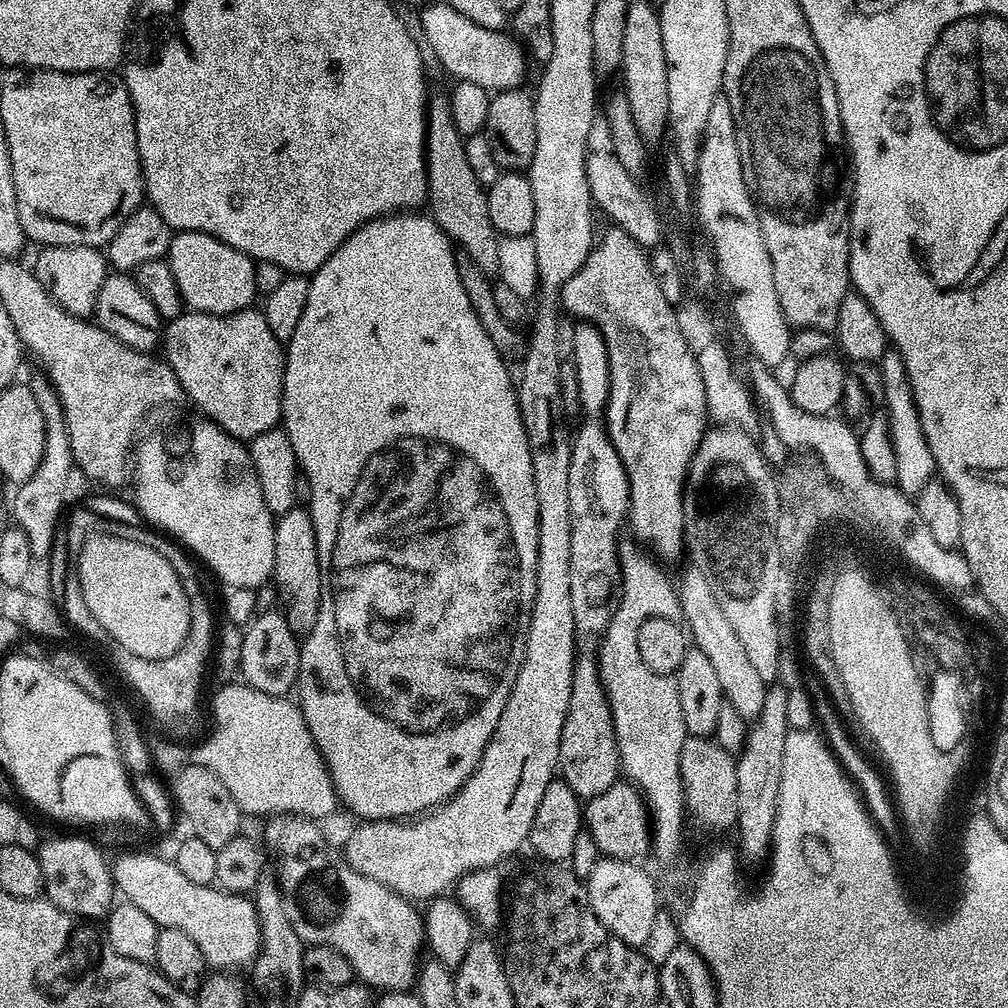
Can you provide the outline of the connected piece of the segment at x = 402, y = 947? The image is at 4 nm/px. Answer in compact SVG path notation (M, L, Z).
M299 814L273 816L267 821L262 840L269 849L280 855L278 883L286 906L286 918L305 945L321 944L338 950L350 962L353 973L369 989L384 992L406 992L415 985L418 969L422 963L420 948L425 947L424 918L421 909L386 886L358 874L348 865L339 847L331 848L326 837L320 833L319 823Z

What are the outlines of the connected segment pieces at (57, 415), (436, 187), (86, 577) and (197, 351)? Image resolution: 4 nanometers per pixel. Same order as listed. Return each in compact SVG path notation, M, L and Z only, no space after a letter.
M37 374L33 380L30 380L30 387L34 398L38 401L38 407L42 409L42 422L44 423L44 433L46 434L46 446L42 450L42 462L38 462L38 470L34 470L34 475L19 485L15 489L16 492L12 496L12 516L15 527L20 528L26 534L27 541L30 542L30 554L33 556L44 555L47 550L52 550L48 547L49 542L56 540L56 527L61 527L60 511L64 508L64 491L68 488L68 479L74 473L74 461L72 451L70 450L70 434L66 430L66 414L62 410L62 402L58 398L58 394L52 389L51 382L48 377L43 374Z
M447 95L436 96L426 104L424 129L424 158L428 166L427 207L437 226L442 229L457 249L467 253L472 263L483 267L485 275L499 271L498 246L501 237L490 222L488 194L485 185L478 182L470 162L466 162L465 137L454 126L454 114L450 114L451 99Z
M96 536L86 542L74 565L90 614L114 642L147 660L161 660L180 649L190 630L190 602L174 566L158 550L123 538Z
M249 306L241 312L231 312L225 316L209 312L185 310L178 318L167 321L162 328L162 356L172 373L178 378L181 393L189 396L203 415L229 432L235 440L250 442L258 434L277 427L281 423L284 407L284 357L285 349L274 336L263 311Z

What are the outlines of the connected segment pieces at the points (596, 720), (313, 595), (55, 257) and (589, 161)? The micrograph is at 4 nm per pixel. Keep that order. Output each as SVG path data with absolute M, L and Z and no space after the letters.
M588 420L572 436L570 454L570 602L574 606L574 630L576 631L576 664L572 668L570 706L566 710L566 722L562 722L559 771L562 779L581 798L600 796L610 786L618 783L622 772L620 747L616 744L616 728L612 725L612 708L608 705L608 693L600 678L598 653L612 621L614 601L622 584L620 570L620 527L625 527L630 512L630 485L618 450L612 445L605 421Z
M294 506L277 517L272 569L272 582L276 585L277 597L287 618L287 625L296 637L308 636L317 621L321 604L321 570L312 516L305 507Z
M50 244L39 249L34 271L42 286L72 316L88 318L95 313L98 290L110 275L110 265L105 253L99 247L91 248L81 244Z
M593 149L585 159L587 181L595 207L599 211L601 209L612 220L611 223L634 238L640 248L645 250L658 248L663 243L662 224L653 202L638 184L640 182L629 174L616 156L610 150L604 152Z

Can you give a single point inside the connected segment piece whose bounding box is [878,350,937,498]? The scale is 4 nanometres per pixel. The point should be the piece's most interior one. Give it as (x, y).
(912, 454)

